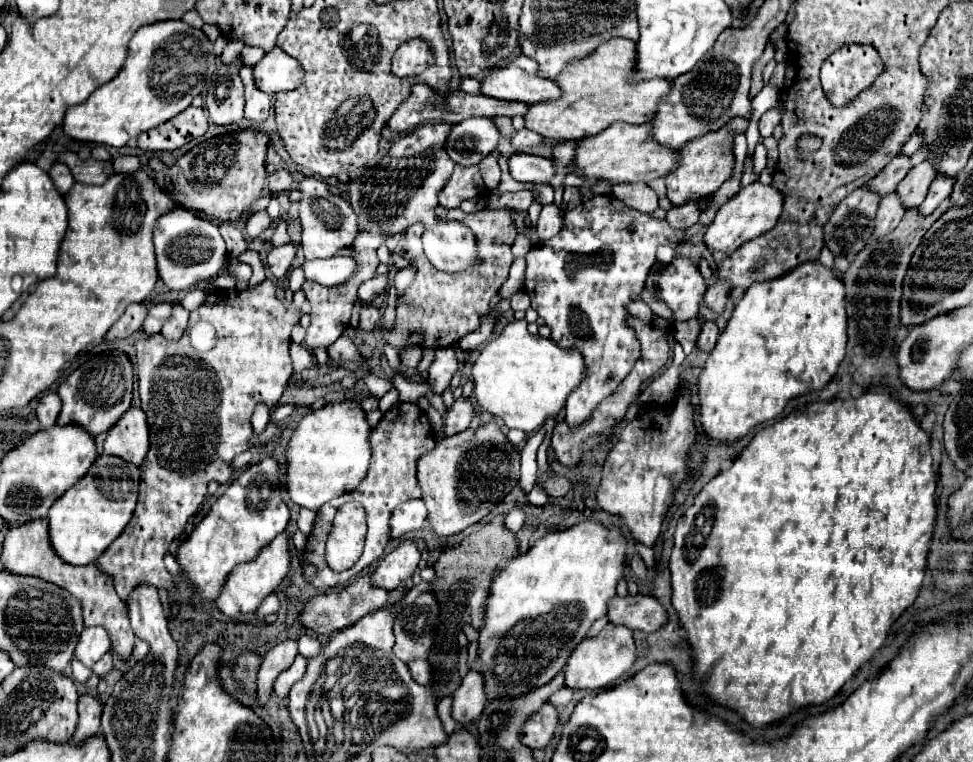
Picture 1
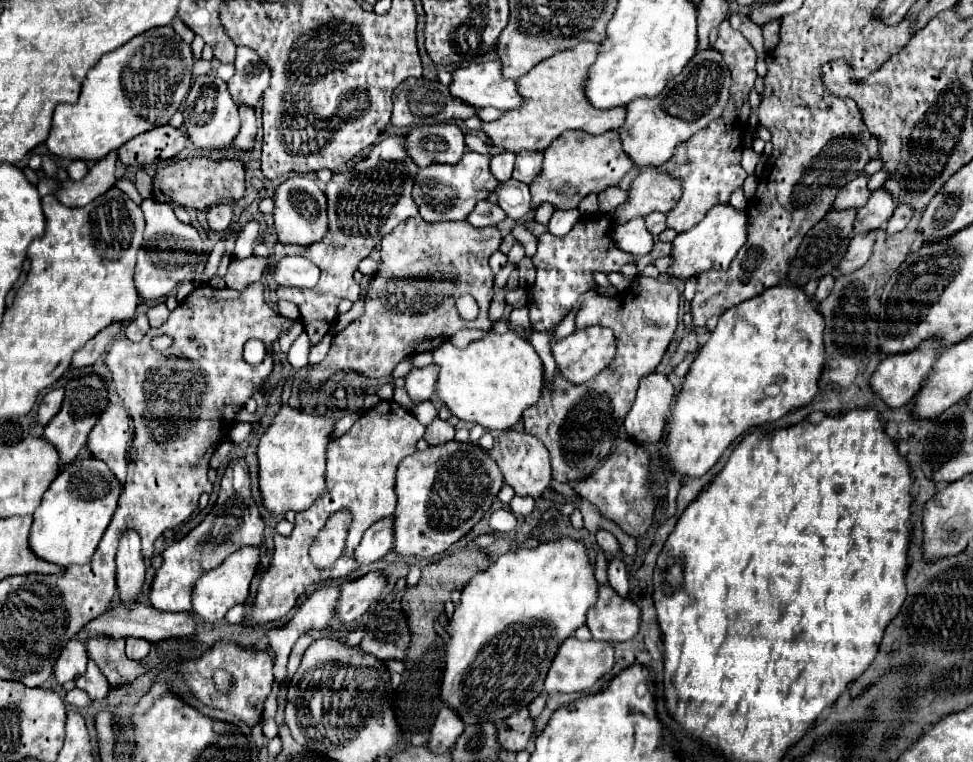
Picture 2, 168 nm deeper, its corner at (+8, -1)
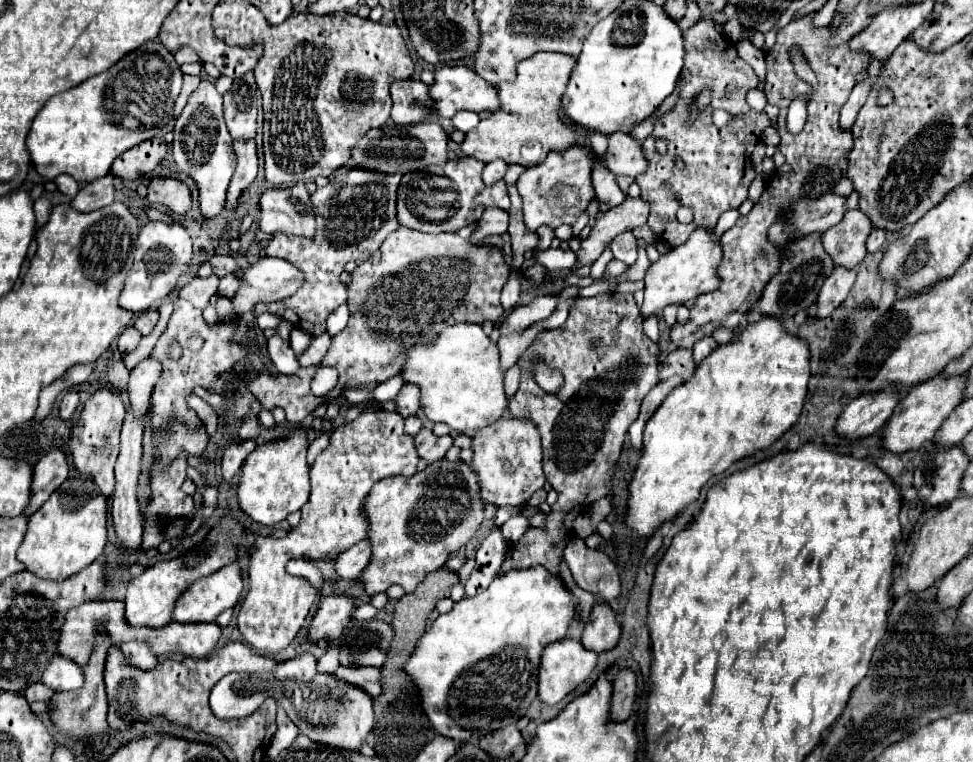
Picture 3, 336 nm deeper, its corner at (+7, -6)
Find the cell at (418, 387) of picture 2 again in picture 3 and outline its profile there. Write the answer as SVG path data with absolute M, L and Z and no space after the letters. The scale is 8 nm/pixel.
M403 386L401 392L395 396L395 412L403 418L415 416L419 412L419 388L417 386Z

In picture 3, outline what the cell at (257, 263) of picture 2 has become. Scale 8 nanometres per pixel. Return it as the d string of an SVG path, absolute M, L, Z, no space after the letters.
M227 274L225 278L221 278L221 282L217 286L217 294L225 296L225 298L233 298L237 286L239 286L239 278L235 278L235 274Z

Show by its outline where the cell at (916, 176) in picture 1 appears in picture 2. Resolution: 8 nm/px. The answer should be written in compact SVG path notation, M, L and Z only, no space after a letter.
M884 187L876 189L872 193L870 201L862 209L858 209L858 217L856 217L856 225L854 225L854 233L852 235L884 227L890 221L894 209L896 209L894 195L888 189L884 189Z

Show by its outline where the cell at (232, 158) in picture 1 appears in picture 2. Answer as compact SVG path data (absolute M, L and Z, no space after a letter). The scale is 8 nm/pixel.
M186 157L174 165L162 167L154 175L154 197L168 203L178 203L188 209L208 209L222 201L240 201L246 193L244 163L240 159L210 159L210 157Z

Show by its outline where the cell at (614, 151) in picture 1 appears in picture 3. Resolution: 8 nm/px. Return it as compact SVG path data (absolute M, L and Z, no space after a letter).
M571 146L561 152L551 152L547 158L525 170L517 180L517 190L523 200L523 222L527 230L535 232L539 226L547 224L549 228L559 228L561 224L573 224L581 212L585 212L587 204L595 198L595 190L591 186L591 168L593 158L589 150Z

